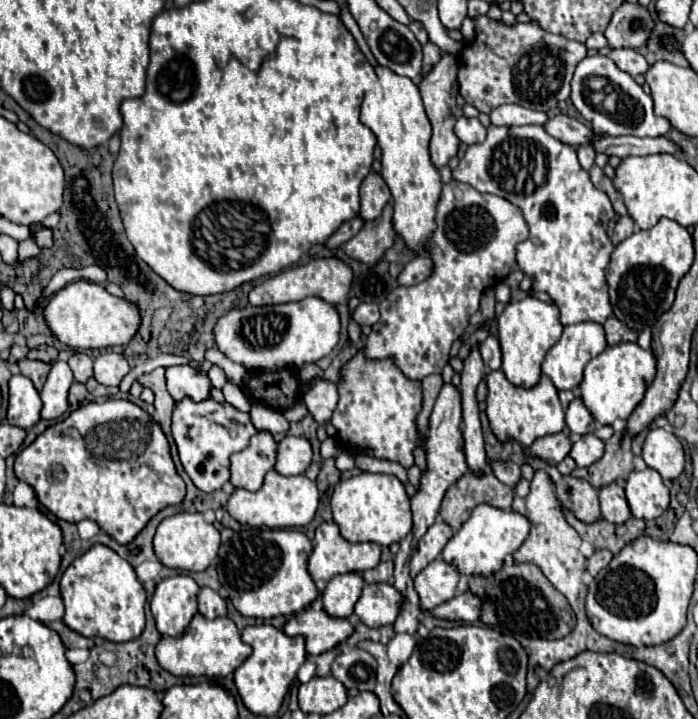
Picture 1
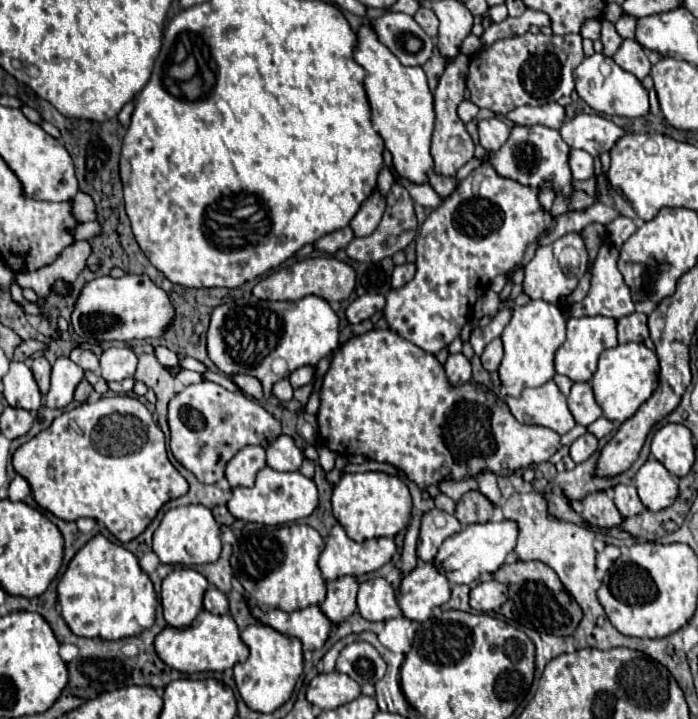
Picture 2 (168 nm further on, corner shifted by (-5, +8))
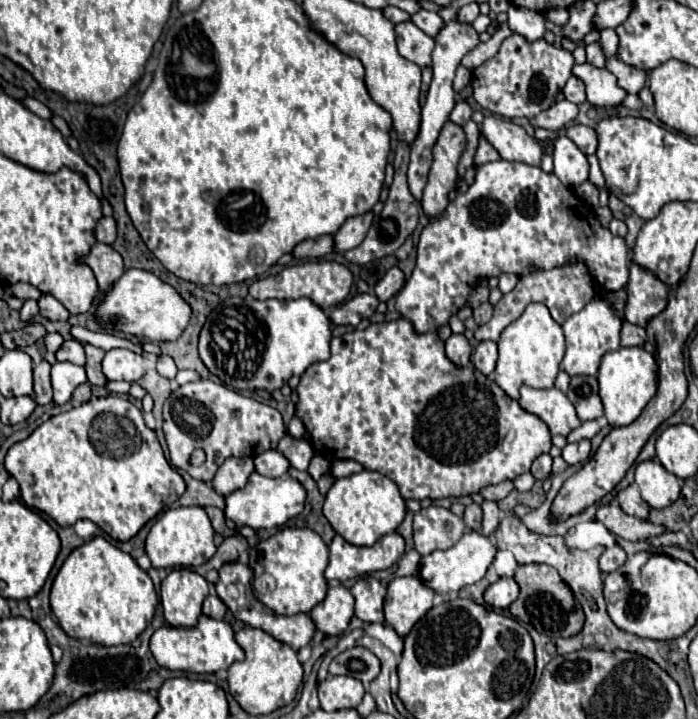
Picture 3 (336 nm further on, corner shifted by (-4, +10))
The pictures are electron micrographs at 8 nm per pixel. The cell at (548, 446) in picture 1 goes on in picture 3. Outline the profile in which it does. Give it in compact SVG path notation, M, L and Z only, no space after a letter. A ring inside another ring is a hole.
M394 320L394 322L380 322L380 324L370 324L366 330L352 330L346 332L338 338L332 338L330 342L330 358L318 364L312 364L302 376L300 376L300 384L296 388L298 392L298 404L296 404L296 416L304 422L306 432L310 436L312 446L320 452L320 456L324 456L326 460L338 460L338 458L350 458L360 462L364 468L368 470L376 470L384 476L388 476L390 480L394 480L400 488L402 498L416 498L416 500L424 500L424 498L458 498L458 496L466 496L472 492L478 492L480 488L488 486L488 484L498 484L502 480L514 480L520 474L528 472L532 462L540 456L540 454L548 454L552 448L552 434L548 430L548 426L538 420L538 416L526 412L520 408L520 404L506 396L506 392L502 392L502 388L480 376L476 372L476 368L468 366L468 368L458 368L454 366L446 354L444 354L444 344L438 340L436 332L428 332L426 336L418 336L418 332L414 332L412 324L408 320Z

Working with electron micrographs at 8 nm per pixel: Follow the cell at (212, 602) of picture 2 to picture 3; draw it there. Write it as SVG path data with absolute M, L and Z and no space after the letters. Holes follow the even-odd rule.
M214 588L210 590L208 598L204 600L202 612L204 612L206 616L210 616L210 618L216 618L216 620L222 620L222 618L224 618L224 614L226 614L226 604L218 598L218 594L216 594Z

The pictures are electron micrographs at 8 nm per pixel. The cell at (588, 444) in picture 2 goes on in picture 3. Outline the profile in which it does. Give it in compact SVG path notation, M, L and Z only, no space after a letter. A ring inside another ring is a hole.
M580 440L574 444L566 444L566 448L562 450L562 458L568 464L580 464L588 458L590 454L590 440Z

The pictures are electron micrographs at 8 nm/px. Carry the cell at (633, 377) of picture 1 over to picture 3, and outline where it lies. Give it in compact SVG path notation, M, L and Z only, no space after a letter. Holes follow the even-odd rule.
M640 346L620 348L616 352L606 352L600 362L598 370L598 384L600 384L600 398L604 404L604 416L610 426L628 426L634 422L650 398L656 394L656 374L658 364L652 354L648 354Z

